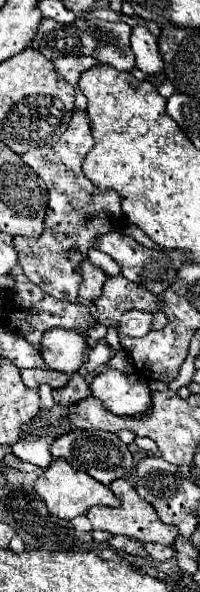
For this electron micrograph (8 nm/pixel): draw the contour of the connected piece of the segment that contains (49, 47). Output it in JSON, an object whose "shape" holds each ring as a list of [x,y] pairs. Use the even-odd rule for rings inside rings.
{"shape":[[[41,19],[39,33],[33,37],[29,47],[39,49],[51,61],[63,55],[89,55],[89,57],[95,57],[99,63],[111,65],[119,71],[131,71],[135,65],[135,57],[129,45],[129,35],[131,35],[131,27],[123,21],[111,23],[103,19],[89,19],[89,21],[77,19],[71,25],[63,25],[63,23],[57,23],[55,19]]]}

